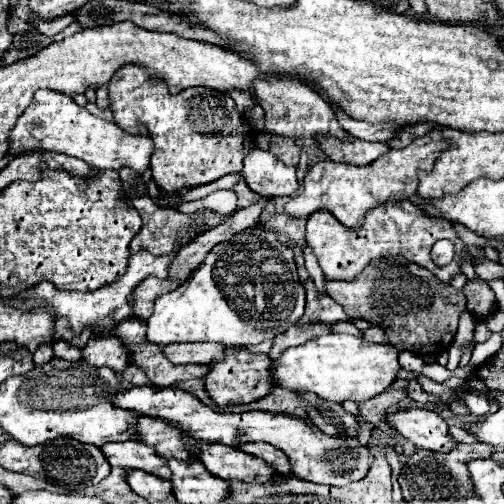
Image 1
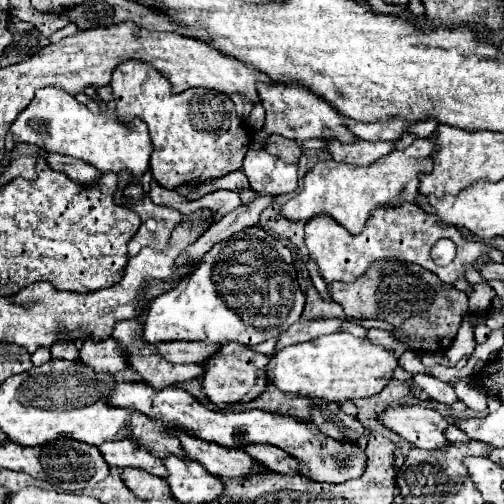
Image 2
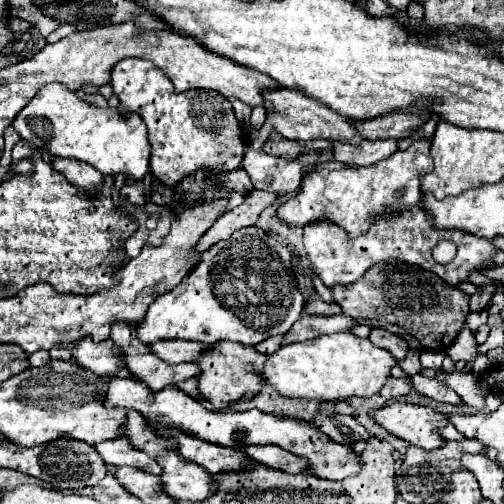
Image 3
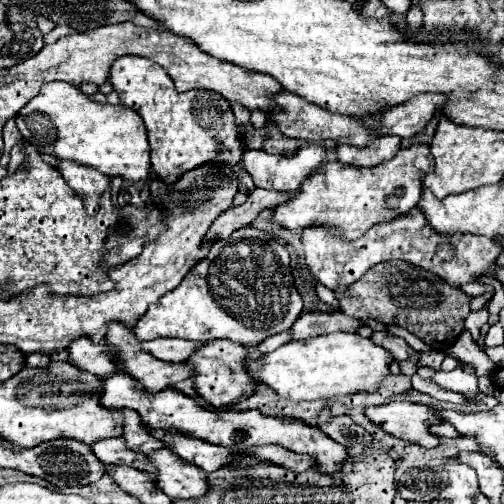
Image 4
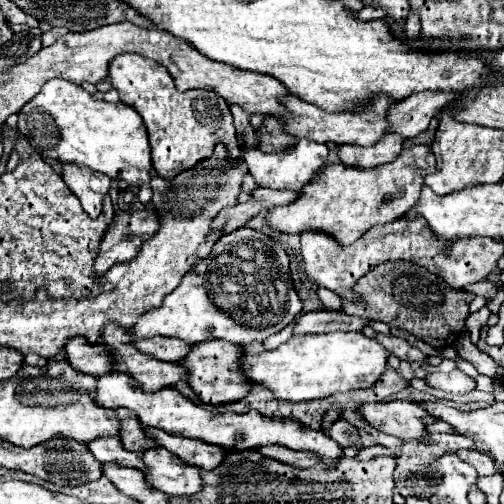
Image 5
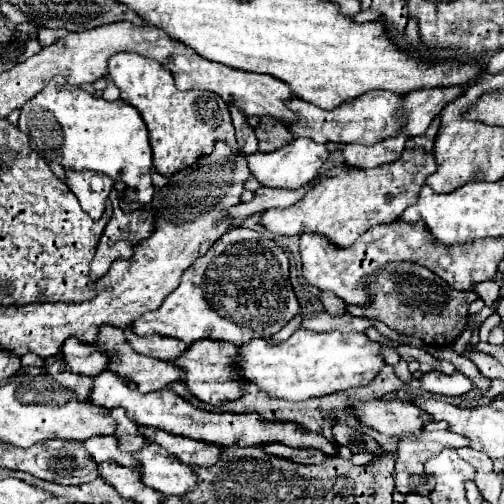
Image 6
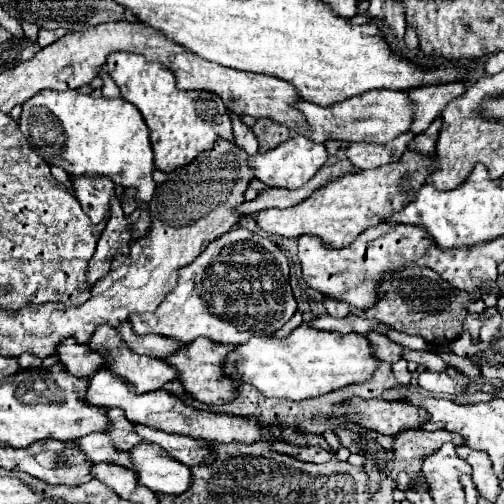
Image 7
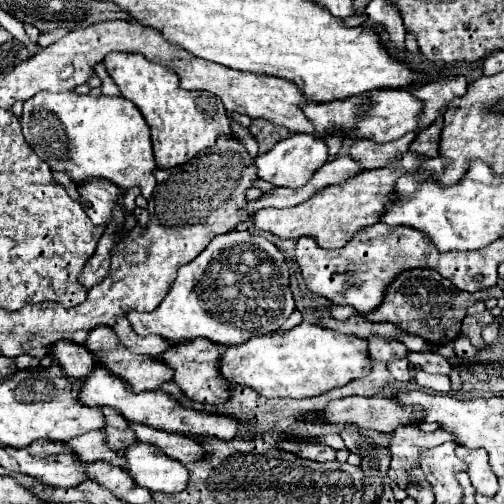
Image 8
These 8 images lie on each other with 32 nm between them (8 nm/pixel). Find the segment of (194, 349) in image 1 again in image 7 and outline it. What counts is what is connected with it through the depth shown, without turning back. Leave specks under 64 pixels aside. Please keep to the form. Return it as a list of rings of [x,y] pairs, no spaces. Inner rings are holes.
[[[120,322],[120,326],[116,328],[124,340],[124,344],[128,344],[128,348],[136,354],[146,354],[152,358],[162,358],[168,356],[172,352],[176,352],[176,348],[180,348],[182,344],[176,340],[168,340],[164,336],[136,336],[136,332],[132,330],[130,322]]]

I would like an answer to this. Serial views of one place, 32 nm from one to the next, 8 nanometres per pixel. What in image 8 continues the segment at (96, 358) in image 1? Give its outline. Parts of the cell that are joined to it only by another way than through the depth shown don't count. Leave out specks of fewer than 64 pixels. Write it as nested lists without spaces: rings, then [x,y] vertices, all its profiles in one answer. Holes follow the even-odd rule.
[[[68,340],[52,344],[50,356],[56,360],[56,364],[62,368],[66,376],[74,378],[84,378],[92,370],[92,366],[96,366],[94,354],[90,354],[84,346]]]

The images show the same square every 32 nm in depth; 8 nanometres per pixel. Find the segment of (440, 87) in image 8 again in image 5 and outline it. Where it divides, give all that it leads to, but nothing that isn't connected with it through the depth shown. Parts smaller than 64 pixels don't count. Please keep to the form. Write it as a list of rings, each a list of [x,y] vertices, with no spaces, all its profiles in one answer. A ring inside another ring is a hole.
[[[426,90],[416,92],[396,104],[390,112],[392,120],[392,132],[398,132],[400,136],[414,138],[422,134],[430,120],[452,100],[456,98],[456,92],[442,92],[442,90]]]

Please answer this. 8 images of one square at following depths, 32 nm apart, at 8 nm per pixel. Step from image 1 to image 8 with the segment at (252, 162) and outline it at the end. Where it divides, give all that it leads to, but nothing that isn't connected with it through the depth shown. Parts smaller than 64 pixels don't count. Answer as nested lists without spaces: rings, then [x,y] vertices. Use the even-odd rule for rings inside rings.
[[[290,134],[288,138],[280,140],[272,150],[262,156],[254,158],[258,168],[258,178],[274,184],[274,186],[288,186],[298,188],[310,180],[310,176],[328,160],[328,146],[324,140],[318,140],[308,134]]]

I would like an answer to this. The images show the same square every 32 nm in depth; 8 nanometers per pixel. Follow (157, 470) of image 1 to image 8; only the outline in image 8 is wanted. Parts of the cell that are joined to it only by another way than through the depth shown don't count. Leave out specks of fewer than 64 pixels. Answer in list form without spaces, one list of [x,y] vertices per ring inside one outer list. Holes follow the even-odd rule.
[[[100,430],[86,432],[84,436],[76,436],[72,440],[66,440],[64,444],[82,462],[98,462],[98,460],[102,460],[102,462],[108,462],[108,464],[114,464],[114,466],[124,466],[124,456],[120,452],[114,452],[114,450],[106,448],[104,432],[100,432]]]

